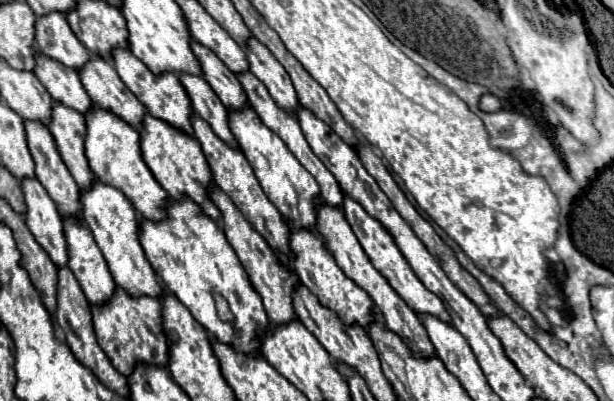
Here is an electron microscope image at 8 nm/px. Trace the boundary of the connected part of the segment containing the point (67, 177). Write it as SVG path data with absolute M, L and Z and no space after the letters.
M25 119L23 123L25 123L25 133L27 133L29 153L31 153L33 161L35 161L35 177L47 189L47 193L51 195L51 199L57 203L57 209L59 209L59 213L63 217L77 217L79 215L79 185L71 177L71 173L65 167L63 159L59 157L59 151L55 147L55 141L53 141L49 129L41 121L29 121L29 119Z

